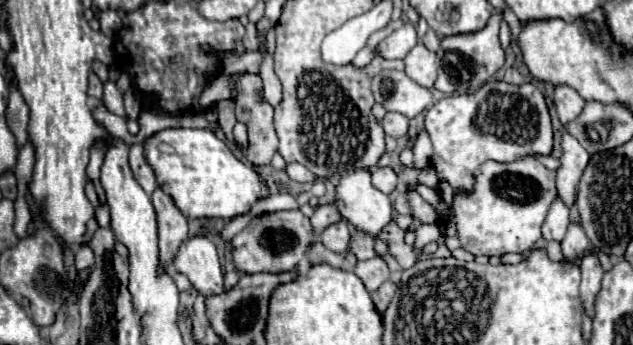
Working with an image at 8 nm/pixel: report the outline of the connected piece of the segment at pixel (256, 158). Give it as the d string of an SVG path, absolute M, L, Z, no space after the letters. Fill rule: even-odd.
M242 73L234 81L234 103L236 103L236 119L248 127L248 151L246 157L254 165L270 163L272 155L278 147L278 137L272 123L272 105L258 99L258 91L262 89L260 75Z

